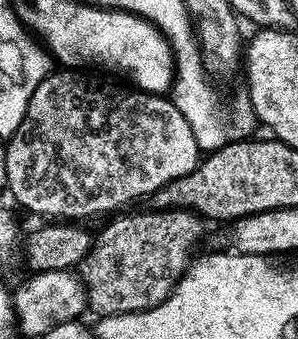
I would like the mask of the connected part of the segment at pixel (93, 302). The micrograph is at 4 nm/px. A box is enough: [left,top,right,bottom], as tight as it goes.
[79,208,206,318]

